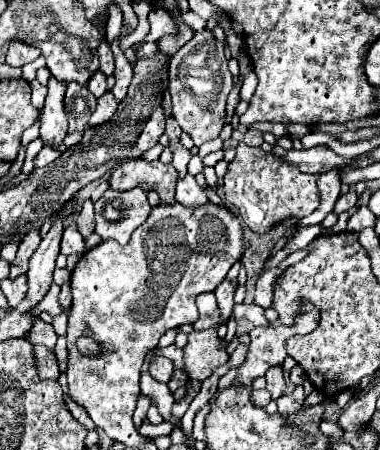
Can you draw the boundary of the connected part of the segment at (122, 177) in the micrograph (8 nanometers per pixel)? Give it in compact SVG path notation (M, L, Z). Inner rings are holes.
M127 160L119 164L109 178L111 190L131 190L131 188L143 188L145 192L155 190L161 196L161 202L173 204L175 202L175 184L177 184L177 170L169 164L163 164L159 160L147 162L147 160Z

